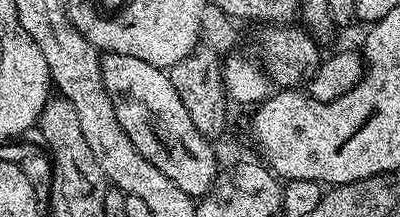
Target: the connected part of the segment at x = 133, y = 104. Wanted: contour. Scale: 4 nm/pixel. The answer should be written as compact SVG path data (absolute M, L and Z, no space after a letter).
M103 53L99 67L105 91L109 91L113 99L113 111L117 111L117 121L121 123L121 127L125 127L125 135L133 139L133 147L137 147L137 151L141 151L141 155L145 155L145 159L149 159L153 167L157 167L157 171L169 175L169 179L173 179L173 183L177 183L181 191L196 199L204 197L217 176L215 149L211 146L214 144L203 137L201 131L197 131L185 103L181 103L181 95L177 95L173 87L170 76L164 70L145 63L145 59L133 59L133 55Z

